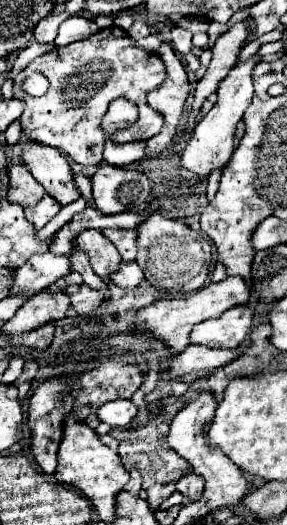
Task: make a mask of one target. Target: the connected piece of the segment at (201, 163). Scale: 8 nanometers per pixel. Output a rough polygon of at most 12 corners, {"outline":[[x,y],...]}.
{"outline":[[259,54],[231,68],[197,122],[181,164],[197,176],[223,168],[253,98]]}

